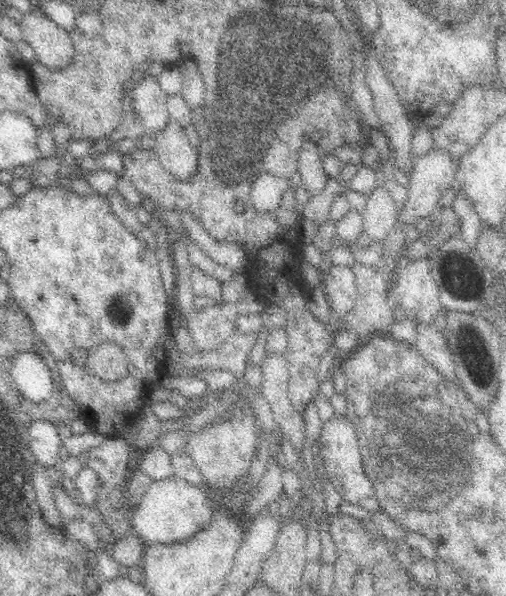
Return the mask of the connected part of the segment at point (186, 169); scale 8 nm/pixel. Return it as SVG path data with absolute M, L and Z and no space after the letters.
M170 120L167 129L163 129L161 135L152 138L153 150L157 153L163 167L180 180L190 179L189 175L195 172L197 157L189 145L185 130Z

